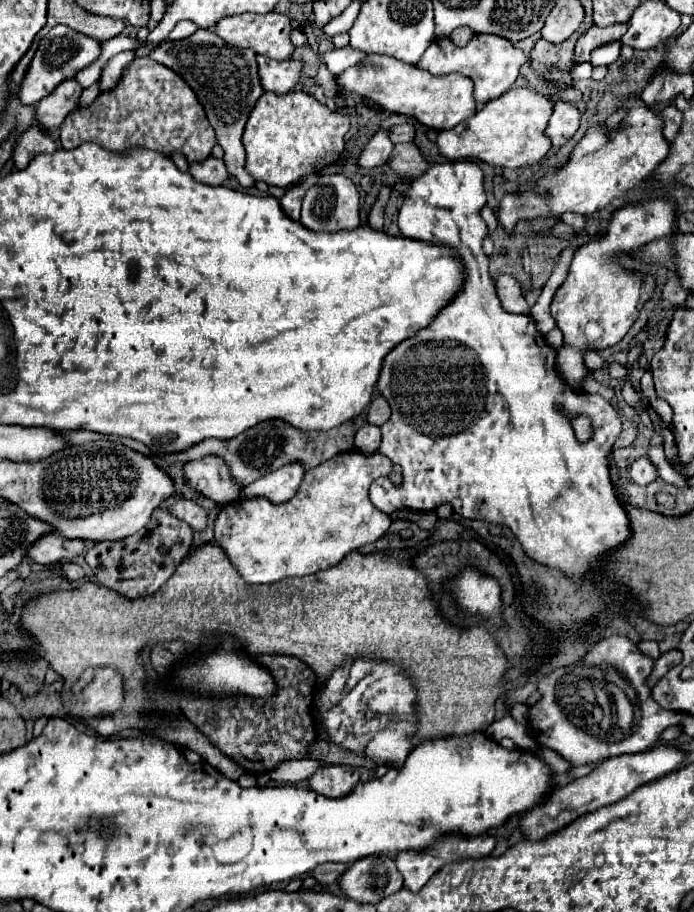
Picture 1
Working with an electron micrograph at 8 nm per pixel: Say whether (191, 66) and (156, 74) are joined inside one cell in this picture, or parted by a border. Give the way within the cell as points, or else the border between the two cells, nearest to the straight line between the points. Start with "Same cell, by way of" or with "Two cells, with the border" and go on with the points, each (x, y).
Two cells, with the border (147, 56), (150, 59), (156, 60), (160, 65), (165, 65), (168, 69), (172, 69), (172, 71), (175, 71), (186, 81), (194, 90), (208, 118)

